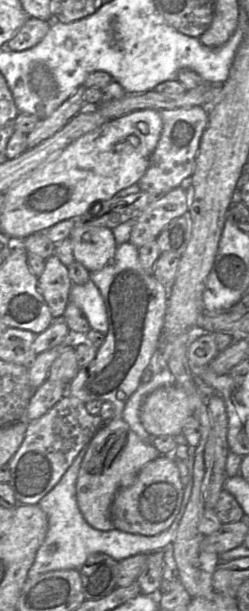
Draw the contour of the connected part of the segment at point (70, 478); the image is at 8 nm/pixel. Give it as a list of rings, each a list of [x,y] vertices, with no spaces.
[[[88,446],[81,449],[60,481],[38,503],[48,517],[48,531],[43,544],[37,552],[33,565],[28,571],[27,579],[33,579],[51,571],[68,569],[79,570],[86,562],[87,558],[93,553],[104,553],[117,562],[120,562],[138,554],[150,554],[156,551],[162,551],[166,546],[171,546],[176,537],[177,529],[192,494],[193,480],[184,488],[184,498],[176,519],[167,530],[157,535],[144,536],[141,534],[122,532],[117,529],[99,531],[92,528],[82,516],[76,498],[78,473],[87,449]]]

